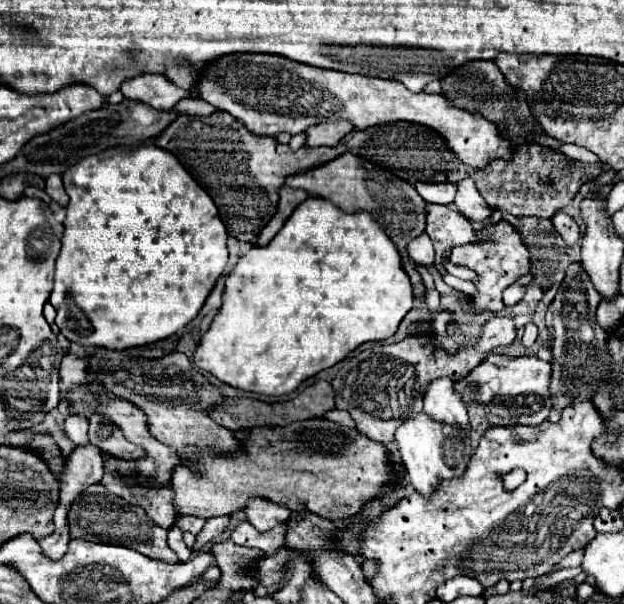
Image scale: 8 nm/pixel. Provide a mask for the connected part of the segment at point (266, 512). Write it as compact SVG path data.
M249 499L247 507L249 507L245 509L247 521L259 531L269 531L275 525L281 525L291 517L291 511L287 507L275 505L267 499Z

